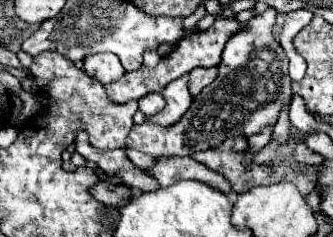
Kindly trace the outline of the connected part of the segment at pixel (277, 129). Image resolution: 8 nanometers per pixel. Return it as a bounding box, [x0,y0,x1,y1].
[272,107,292,143]

